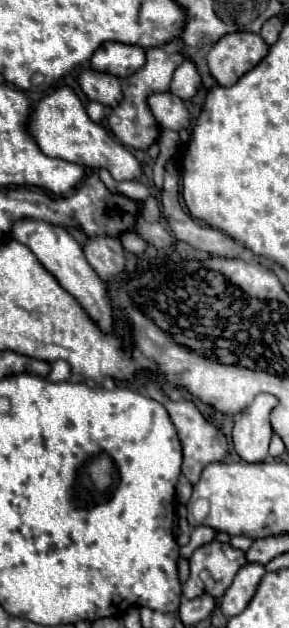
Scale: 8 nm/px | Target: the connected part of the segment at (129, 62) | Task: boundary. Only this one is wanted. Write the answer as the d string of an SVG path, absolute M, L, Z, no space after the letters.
M106 42L102 44L92 60L90 66L100 72L116 74L116 76L130 76L146 64L146 52L142 46L120 44L120 42Z

